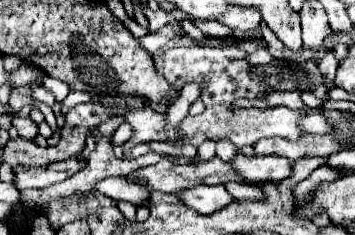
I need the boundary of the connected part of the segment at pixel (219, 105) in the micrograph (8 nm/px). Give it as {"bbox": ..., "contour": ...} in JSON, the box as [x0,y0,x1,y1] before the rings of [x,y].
{"bbox":[163,47,305,147],"contour":[[[177,47],[170,49],[163,57],[163,77],[175,89],[181,89],[185,83],[201,85],[201,101],[205,103],[205,111],[201,115],[188,115],[179,124],[180,146],[195,145],[199,147],[207,139],[231,139],[237,147],[253,145],[263,137],[283,137],[289,141],[297,141],[305,135],[299,125],[299,119],[305,117],[303,111],[293,111],[289,107],[275,109],[239,109],[233,111],[231,105],[237,97],[251,97],[251,93],[263,91],[265,81],[255,79],[253,65],[247,61],[247,53],[237,47]]]}

